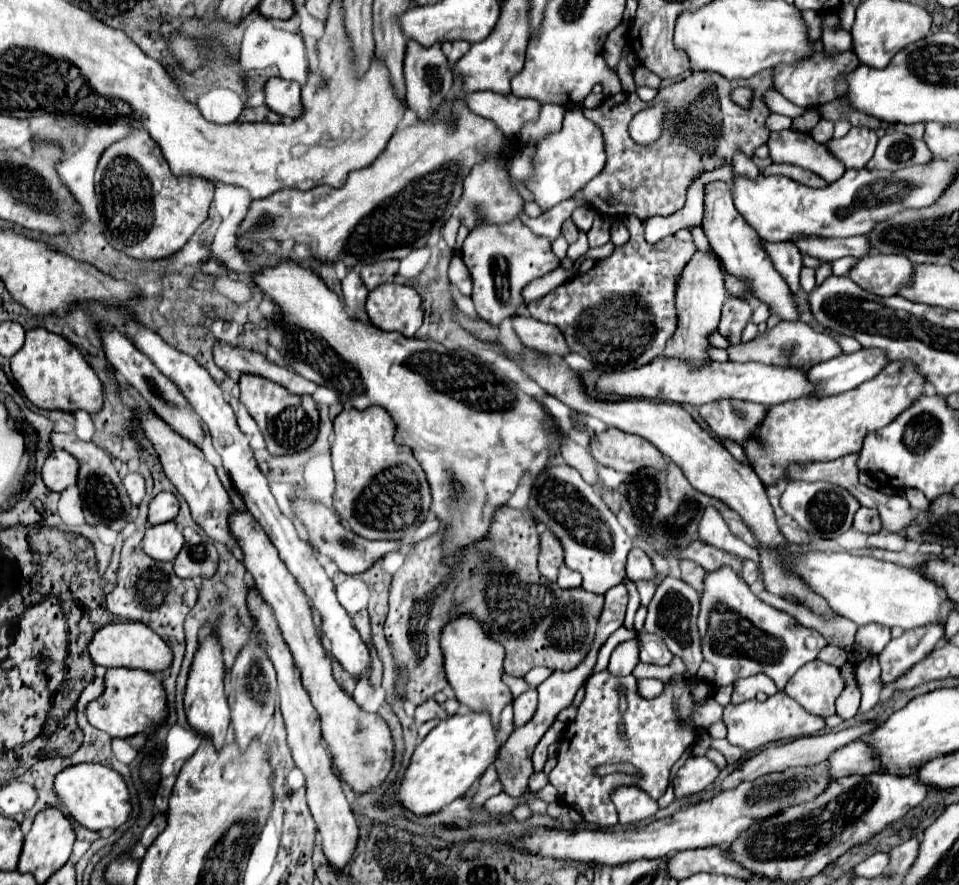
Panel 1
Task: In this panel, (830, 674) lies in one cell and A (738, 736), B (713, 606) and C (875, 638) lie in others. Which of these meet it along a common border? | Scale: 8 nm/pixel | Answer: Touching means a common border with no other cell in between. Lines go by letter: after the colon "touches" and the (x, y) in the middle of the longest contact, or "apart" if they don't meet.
A: touches (802, 706)
B: touches (797, 671)
C: apart

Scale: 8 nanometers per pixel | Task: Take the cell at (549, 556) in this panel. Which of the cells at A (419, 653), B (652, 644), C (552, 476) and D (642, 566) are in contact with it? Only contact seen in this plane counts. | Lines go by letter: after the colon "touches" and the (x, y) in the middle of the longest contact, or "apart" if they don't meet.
A: touches (538, 563)
B: apart
C: touches (560, 544)
D: apart

